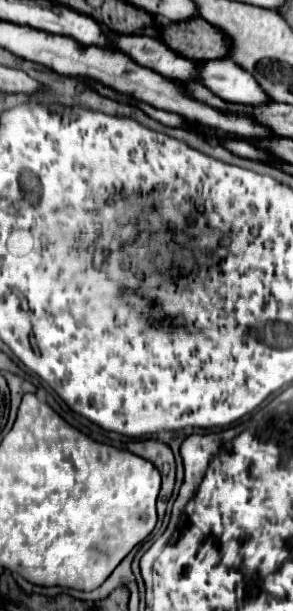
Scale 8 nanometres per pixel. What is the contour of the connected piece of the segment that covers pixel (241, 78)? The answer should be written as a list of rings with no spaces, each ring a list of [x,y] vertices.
[[[216,59],[216,61],[200,61],[198,75],[204,87],[208,87],[214,95],[230,103],[244,103],[244,105],[260,105],[270,101],[264,95],[262,87],[258,87],[256,79],[248,75],[230,59]]]

